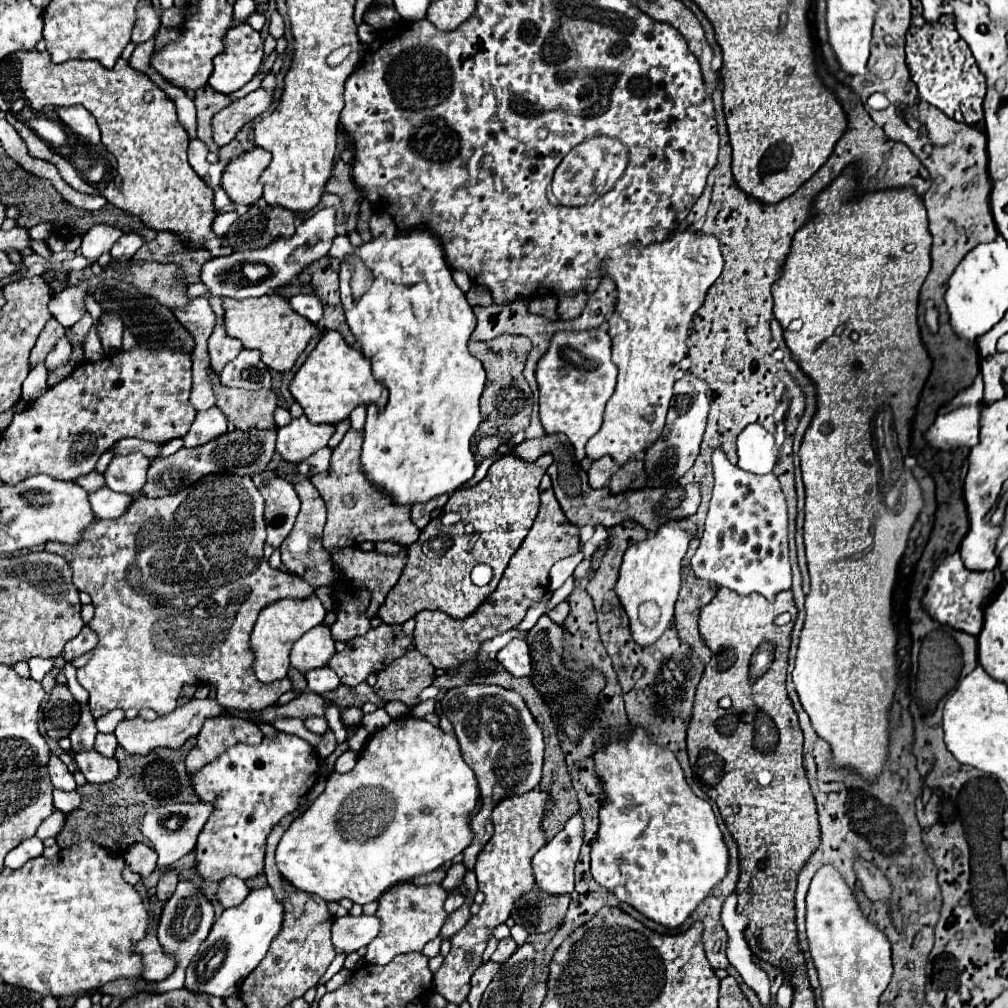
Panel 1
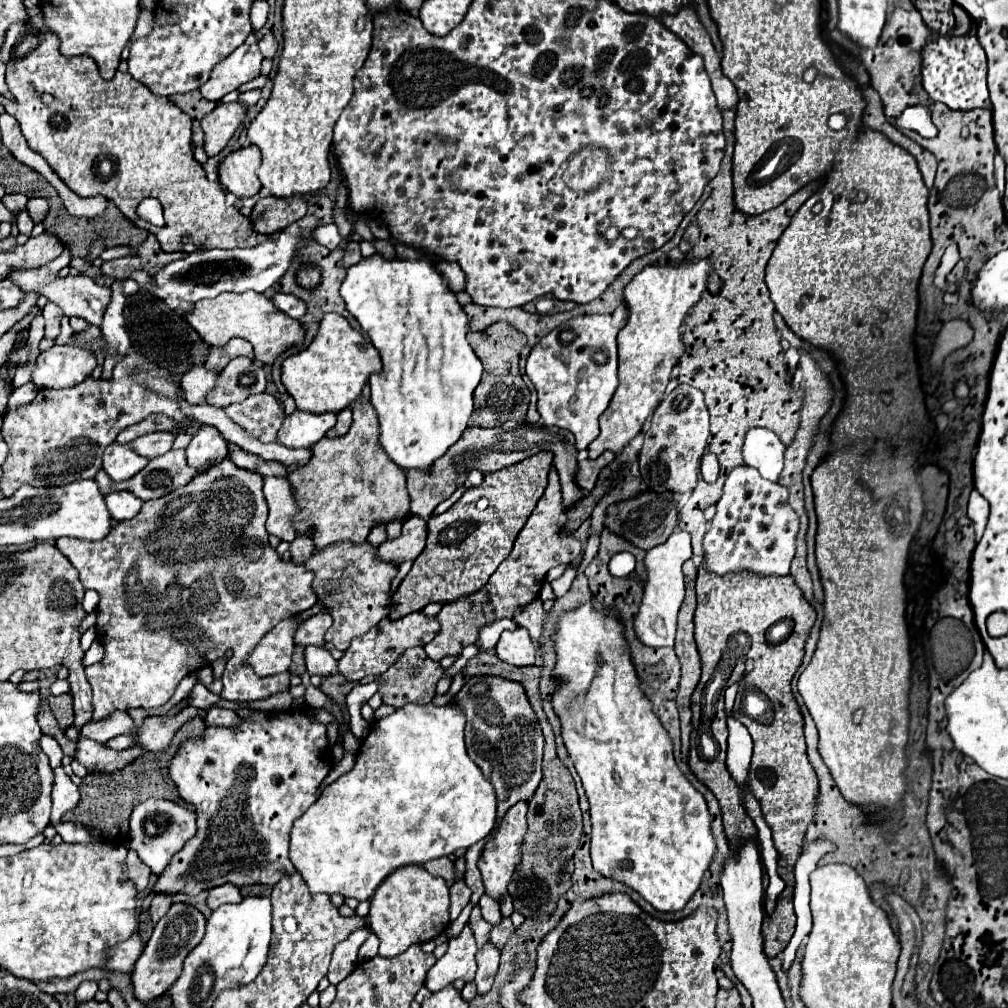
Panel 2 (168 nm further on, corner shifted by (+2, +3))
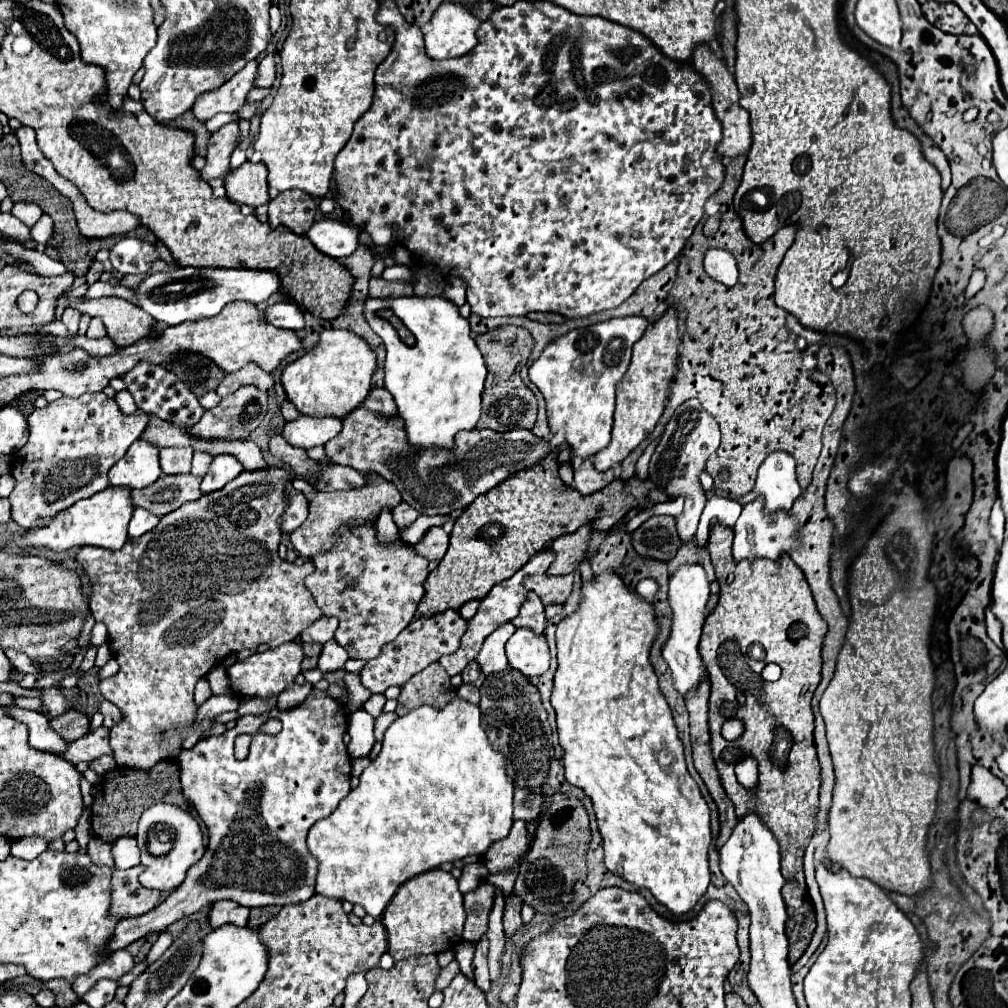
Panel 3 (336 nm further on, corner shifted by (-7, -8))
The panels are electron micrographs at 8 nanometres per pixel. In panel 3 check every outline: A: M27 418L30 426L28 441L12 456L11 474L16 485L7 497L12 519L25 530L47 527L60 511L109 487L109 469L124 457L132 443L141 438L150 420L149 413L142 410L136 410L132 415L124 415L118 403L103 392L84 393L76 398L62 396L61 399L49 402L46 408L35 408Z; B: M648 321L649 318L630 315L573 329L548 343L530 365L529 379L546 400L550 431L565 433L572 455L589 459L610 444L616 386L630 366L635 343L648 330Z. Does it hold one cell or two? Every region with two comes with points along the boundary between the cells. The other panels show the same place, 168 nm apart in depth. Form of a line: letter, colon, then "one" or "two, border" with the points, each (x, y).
A: one
B: one

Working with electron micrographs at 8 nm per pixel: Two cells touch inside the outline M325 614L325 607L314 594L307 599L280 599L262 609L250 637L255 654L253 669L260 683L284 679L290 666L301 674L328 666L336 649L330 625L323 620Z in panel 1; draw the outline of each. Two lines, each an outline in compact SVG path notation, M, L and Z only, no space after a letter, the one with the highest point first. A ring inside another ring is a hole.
M314 594L307 599L280 599L262 609L250 637L255 654L253 669L260 683L273 683L288 676L290 652L295 641L317 625L326 623L325 614L325 607Z
M329 623L317 625L295 641L290 652L290 666L296 667L301 674L326 667L335 650Z

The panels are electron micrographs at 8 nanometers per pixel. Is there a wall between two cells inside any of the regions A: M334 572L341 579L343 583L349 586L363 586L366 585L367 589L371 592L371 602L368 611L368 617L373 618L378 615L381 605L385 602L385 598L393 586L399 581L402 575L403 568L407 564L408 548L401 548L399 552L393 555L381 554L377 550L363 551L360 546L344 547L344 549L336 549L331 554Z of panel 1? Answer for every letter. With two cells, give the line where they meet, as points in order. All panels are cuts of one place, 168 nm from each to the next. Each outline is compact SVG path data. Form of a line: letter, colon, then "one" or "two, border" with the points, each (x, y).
A: one

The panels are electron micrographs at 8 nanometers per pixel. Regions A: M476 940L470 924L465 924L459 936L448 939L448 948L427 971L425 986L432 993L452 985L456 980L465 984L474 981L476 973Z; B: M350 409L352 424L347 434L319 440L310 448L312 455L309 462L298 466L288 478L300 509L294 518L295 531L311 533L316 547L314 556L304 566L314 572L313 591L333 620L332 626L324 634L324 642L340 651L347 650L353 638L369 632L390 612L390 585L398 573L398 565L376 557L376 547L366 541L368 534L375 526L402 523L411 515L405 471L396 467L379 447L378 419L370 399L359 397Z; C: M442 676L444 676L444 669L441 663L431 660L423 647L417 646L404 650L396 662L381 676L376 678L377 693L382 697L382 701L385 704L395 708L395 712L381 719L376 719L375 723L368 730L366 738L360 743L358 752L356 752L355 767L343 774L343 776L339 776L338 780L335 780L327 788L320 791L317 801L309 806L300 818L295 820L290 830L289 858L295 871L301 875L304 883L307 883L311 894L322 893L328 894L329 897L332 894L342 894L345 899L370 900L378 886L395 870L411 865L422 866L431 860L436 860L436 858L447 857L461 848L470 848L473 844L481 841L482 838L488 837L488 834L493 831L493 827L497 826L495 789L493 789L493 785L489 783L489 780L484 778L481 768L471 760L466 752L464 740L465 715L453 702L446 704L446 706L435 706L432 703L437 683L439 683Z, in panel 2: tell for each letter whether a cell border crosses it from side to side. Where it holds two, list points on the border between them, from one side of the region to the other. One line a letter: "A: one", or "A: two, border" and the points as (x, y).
A: one
B: two, border (365, 541), (353, 543), (344, 539), (330, 543), (321, 549), (316, 549)
C: two, border (431, 703), (418, 704), (409, 702), (395, 709)

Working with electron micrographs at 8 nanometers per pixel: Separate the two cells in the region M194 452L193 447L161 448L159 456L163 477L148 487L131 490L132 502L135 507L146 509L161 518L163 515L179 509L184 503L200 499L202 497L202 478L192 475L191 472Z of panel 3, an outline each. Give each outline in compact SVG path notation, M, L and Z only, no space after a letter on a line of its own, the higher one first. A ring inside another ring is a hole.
M168 447L159 451L163 474L178 475L191 472L193 447Z
M192 472L178 475L165 475L143 489L131 490L135 507L146 509L155 515L167 515L181 505L202 497L202 478Z

